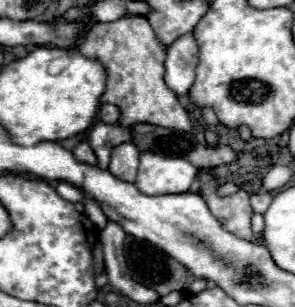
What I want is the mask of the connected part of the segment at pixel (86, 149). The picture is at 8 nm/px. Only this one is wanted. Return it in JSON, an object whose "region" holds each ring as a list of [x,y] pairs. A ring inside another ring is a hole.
{"region":[[[80,141],[74,147],[72,153],[76,155],[76,159],[80,159],[80,163],[92,163],[92,165],[96,165],[96,157],[94,157],[94,153],[92,153],[92,149],[90,149],[90,145],[86,141]]]}

